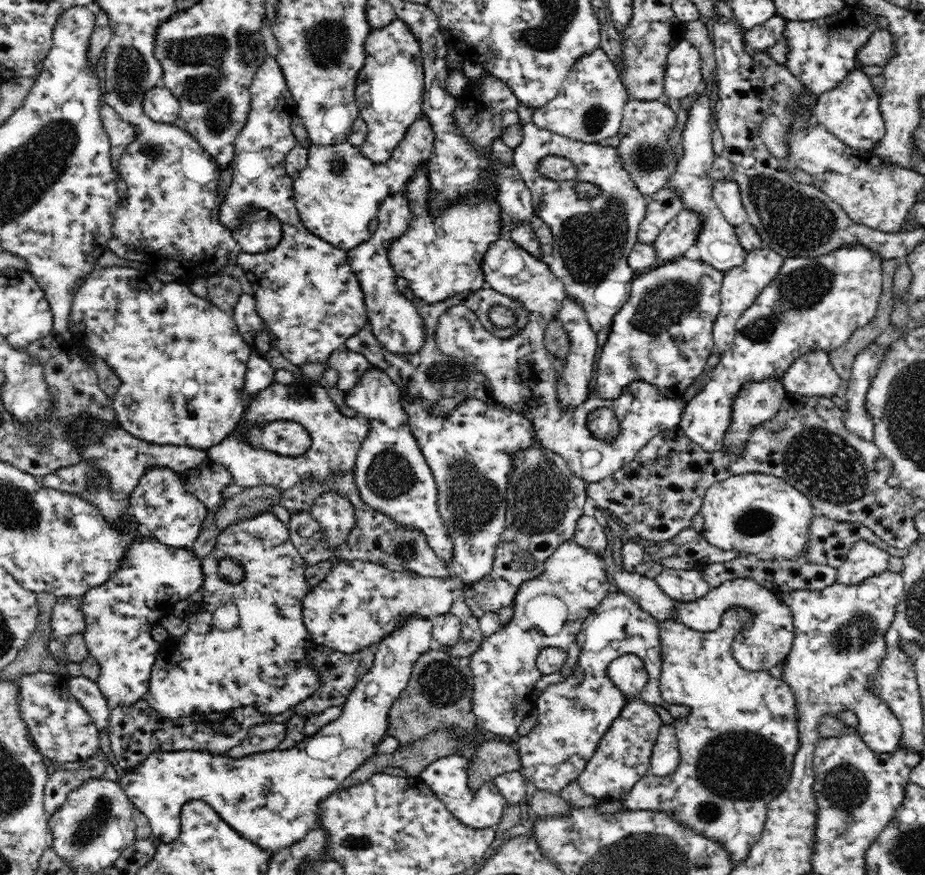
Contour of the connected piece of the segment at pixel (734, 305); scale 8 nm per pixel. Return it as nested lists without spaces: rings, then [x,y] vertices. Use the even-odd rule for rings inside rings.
[[[756,248],[748,251],[745,261],[740,266],[727,270],[721,286],[720,312],[713,326],[713,338],[715,339],[718,354],[722,354],[732,348],[737,333],[736,323],[740,315],[746,308],[752,306],[757,295],[760,294],[761,290],[764,290],[764,286],[768,286],[772,279],[776,278],[784,259],[783,255],[776,250],[772,250],[772,248]]]

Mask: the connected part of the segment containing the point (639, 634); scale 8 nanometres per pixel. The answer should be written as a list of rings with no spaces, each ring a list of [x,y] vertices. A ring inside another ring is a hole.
[[[618,591],[600,601],[577,634],[581,654],[576,667],[569,672],[568,678],[550,684],[541,691],[535,702],[535,708],[538,709],[536,725],[517,742],[522,774],[528,778],[528,782],[540,790],[558,792],[583,773],[608,727],[631,705],[619,687],[606,676],[610,662],[624,654],[638,656],[648,671],[648,681],[639,696],[642,701],[663,706],[675,720],[689,716],[687,706],[666,702],[661,695],[660,640],[658,621],[630,596]]]

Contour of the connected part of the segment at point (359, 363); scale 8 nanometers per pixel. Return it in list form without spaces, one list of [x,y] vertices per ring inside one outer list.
[[[347,347],[334,350],[328,358],[326,364],[338,371],[339,380],[336,388],[348,392],[356,386],[356,382],[364,376],[367,369],[372,368],[371,362],[362,354],[350,352]]]

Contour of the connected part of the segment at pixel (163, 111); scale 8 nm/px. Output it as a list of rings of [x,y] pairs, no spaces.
[[[162,85],[147,90],[142,106],[147,117],[157,123],[173,125],[173,122],[179,118],[179,100],[171,90]]]

